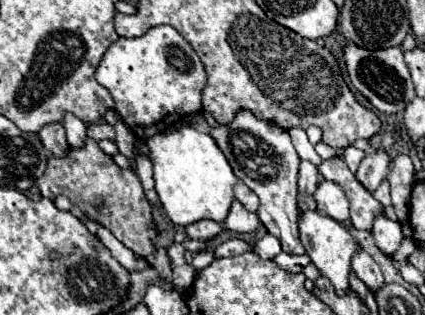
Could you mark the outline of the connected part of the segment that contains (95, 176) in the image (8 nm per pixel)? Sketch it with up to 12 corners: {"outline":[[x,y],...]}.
{"outline":[[85,139],[35,185],[107,227],[135,257],[157,227],[141,181]]}

